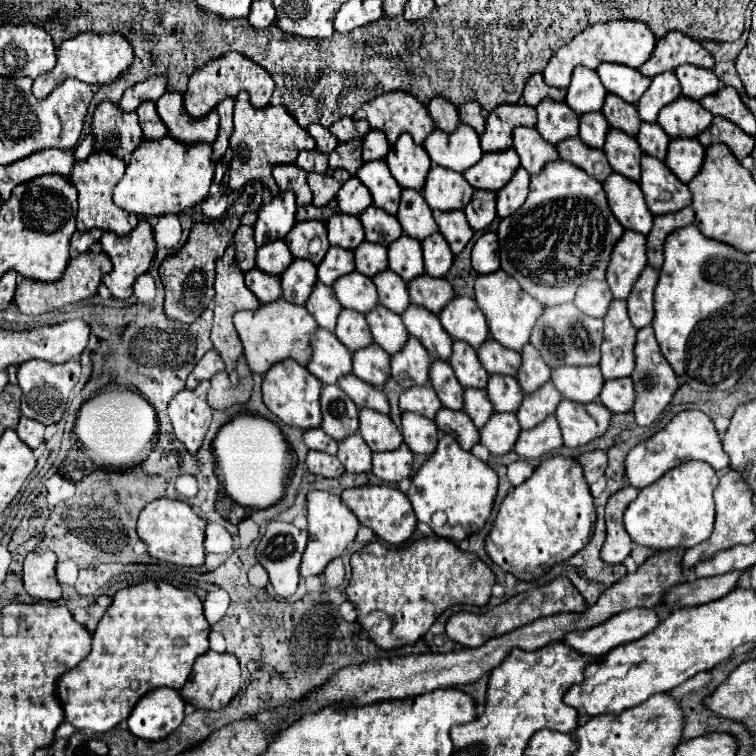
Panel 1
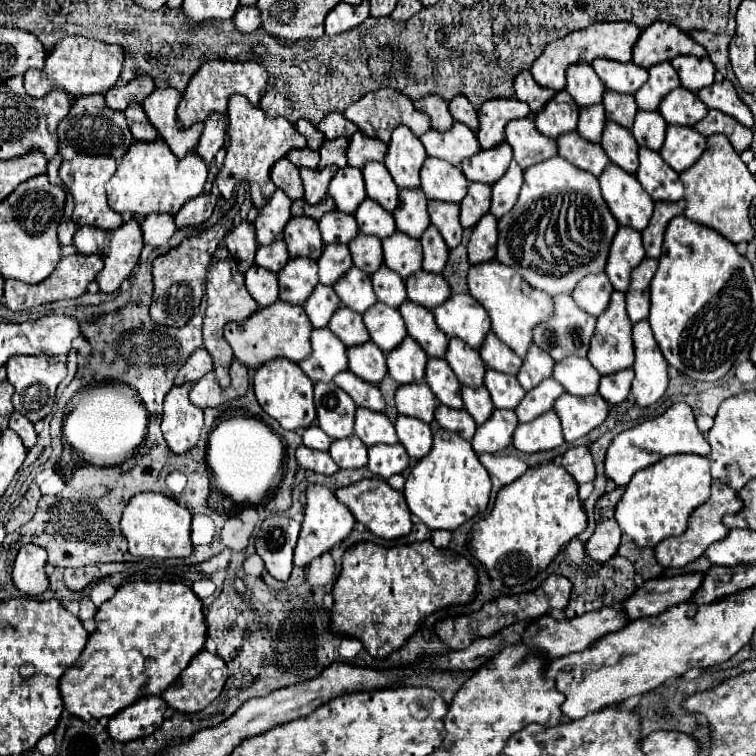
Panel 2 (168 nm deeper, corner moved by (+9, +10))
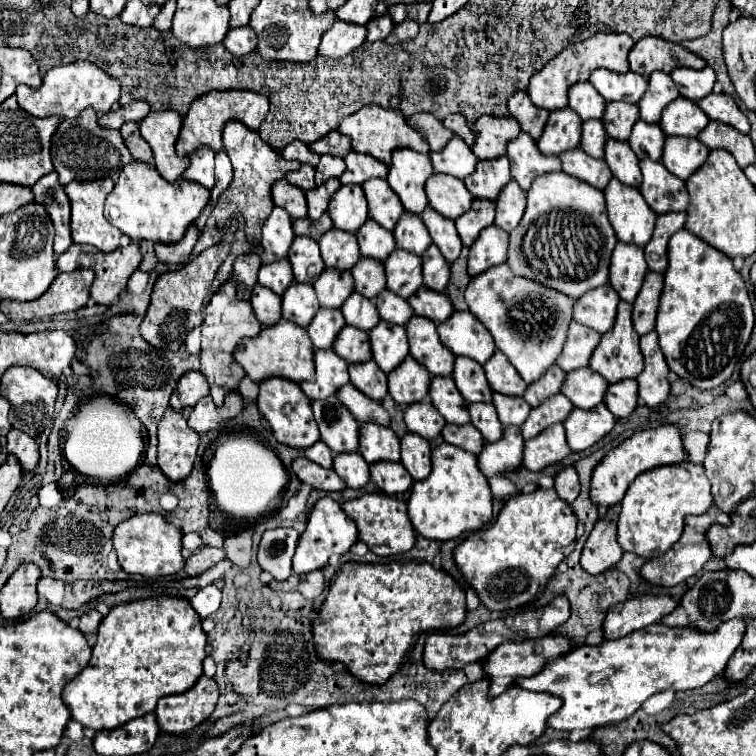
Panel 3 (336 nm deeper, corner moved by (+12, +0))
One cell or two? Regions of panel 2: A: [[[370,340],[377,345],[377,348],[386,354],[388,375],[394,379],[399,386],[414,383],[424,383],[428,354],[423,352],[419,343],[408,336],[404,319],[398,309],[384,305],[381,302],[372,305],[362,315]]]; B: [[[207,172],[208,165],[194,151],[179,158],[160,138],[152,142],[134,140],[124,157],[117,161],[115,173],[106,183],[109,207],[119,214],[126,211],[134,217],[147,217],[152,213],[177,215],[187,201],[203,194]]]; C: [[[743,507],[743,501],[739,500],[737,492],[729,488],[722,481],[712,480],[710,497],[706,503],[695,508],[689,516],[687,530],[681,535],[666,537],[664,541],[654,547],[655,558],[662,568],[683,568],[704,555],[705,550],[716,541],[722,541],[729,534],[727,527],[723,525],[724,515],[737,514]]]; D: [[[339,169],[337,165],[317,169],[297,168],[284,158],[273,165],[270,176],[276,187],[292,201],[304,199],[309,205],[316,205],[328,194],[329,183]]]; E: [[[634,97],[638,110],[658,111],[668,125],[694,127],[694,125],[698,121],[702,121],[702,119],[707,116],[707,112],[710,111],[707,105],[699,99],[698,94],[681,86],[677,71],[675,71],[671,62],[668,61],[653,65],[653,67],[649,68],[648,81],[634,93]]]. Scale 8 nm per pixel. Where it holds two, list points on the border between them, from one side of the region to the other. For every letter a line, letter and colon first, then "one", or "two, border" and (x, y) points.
A: two, border (408, 336), (397, 346), (386, 354)
B: one
C: one
D: two, border (300, 168), (299, 176), (304, 198)
E: two, border (680, 86), (673, 88), (660, 101), (658, 110)

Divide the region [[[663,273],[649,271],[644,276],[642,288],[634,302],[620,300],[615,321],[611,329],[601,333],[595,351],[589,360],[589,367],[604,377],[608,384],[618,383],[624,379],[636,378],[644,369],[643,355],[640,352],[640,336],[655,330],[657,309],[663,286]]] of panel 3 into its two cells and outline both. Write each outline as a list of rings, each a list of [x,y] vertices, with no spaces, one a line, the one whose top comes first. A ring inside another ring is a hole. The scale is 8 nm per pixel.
[[[649,271],[632,302],[632,324],[638,336],[655,330],[657,309],[663,286],[663,273]]]
[[[620,300],[611,329],[601,333],[600,341],[589,360],[590,369],[604,377],[608,384],[618,383],[624,379],[636,378],[644,369],[643,355],[639,347],[640,336],[634,331],[632,324],[632,308],[631,303]]]

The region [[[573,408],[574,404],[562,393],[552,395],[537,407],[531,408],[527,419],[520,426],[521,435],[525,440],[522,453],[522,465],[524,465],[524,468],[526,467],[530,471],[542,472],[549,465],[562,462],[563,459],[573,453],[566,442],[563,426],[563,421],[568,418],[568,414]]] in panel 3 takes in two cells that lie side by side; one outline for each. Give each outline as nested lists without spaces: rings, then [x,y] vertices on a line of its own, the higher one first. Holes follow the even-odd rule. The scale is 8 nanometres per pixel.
[[[562,393],[548,397],[537,407],[531,408],[527,419],[520,426],[522,437],[524,440],[532,439],[544,431],[546,427],[563,423],[573,408],[574,404]]]
[[[563,423],[546,427],[536,437],[525,440],[522,465],[530,471],[542,472],[549,465],[562,462],[573,451],[568,447]]]

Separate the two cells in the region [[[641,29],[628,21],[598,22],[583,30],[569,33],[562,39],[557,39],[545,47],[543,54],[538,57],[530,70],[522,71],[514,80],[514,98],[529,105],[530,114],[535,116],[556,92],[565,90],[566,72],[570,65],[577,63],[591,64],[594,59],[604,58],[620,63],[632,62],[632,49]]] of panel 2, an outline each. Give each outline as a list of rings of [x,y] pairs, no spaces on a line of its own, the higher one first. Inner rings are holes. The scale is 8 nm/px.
[[[628,21],[593,23],[583,30],[573,31],[566,37],[549,43],[543,54],[531,66],[530,72],[541,87],[554,89],[555,92],[563,91],[566,87],[566,72],[570,65],[591,64],[598,58],[620,61],[620,63],[632,62],[632,49],[639,40],[641,31],[637,25]]]
[[[530,70],[522,71],[514,80],[514,98],[529,105],[530,114],[535,116],[552,97],[555,97],[554,89],[546,89],[535,82]]]

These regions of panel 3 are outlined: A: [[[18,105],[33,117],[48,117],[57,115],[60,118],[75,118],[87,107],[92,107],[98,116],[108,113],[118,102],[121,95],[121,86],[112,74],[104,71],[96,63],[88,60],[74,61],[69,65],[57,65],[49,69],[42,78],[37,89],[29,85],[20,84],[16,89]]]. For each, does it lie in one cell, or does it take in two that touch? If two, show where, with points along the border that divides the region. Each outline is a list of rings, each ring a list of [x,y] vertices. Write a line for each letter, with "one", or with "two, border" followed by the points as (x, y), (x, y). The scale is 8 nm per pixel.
A: one

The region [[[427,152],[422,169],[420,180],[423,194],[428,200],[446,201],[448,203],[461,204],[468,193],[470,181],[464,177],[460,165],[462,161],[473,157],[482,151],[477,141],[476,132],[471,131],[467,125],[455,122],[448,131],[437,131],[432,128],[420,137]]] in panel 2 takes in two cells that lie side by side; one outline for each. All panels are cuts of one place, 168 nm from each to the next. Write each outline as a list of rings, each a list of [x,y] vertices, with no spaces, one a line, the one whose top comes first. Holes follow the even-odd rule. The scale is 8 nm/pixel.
[[[455,122],[448,131],[440,132],[431,128],[420,137],[420,140],[427,156],[442,159],[456,166],[482,151],[476,132],[458,122]]]
[[[429,156],[420,170],[420,180],[420,189],[428,200],[448,203],[461,204],[470,185],[460,166]]]

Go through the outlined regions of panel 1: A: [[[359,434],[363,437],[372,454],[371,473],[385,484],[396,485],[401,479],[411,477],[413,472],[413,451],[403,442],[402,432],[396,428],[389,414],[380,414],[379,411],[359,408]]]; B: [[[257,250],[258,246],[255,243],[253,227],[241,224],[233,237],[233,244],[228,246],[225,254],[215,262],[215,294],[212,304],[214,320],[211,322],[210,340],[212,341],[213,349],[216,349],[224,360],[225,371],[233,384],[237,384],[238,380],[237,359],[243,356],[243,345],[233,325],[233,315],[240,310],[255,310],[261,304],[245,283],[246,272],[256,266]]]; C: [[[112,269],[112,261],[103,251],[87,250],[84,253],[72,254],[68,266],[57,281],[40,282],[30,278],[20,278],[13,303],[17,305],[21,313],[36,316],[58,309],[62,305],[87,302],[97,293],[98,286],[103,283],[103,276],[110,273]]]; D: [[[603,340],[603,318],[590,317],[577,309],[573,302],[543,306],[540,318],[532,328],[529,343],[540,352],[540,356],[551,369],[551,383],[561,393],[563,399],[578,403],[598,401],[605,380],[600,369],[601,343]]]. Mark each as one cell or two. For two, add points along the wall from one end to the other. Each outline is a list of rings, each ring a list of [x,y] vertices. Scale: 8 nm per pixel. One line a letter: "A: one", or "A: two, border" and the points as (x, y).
A: two, border (403, 442), (392, 450), (373, 452)
B: two, border (232, 244), (235, 264), (245, 273)
C: one
D: two, border (598, 366), (562, 365), (551, 370)

